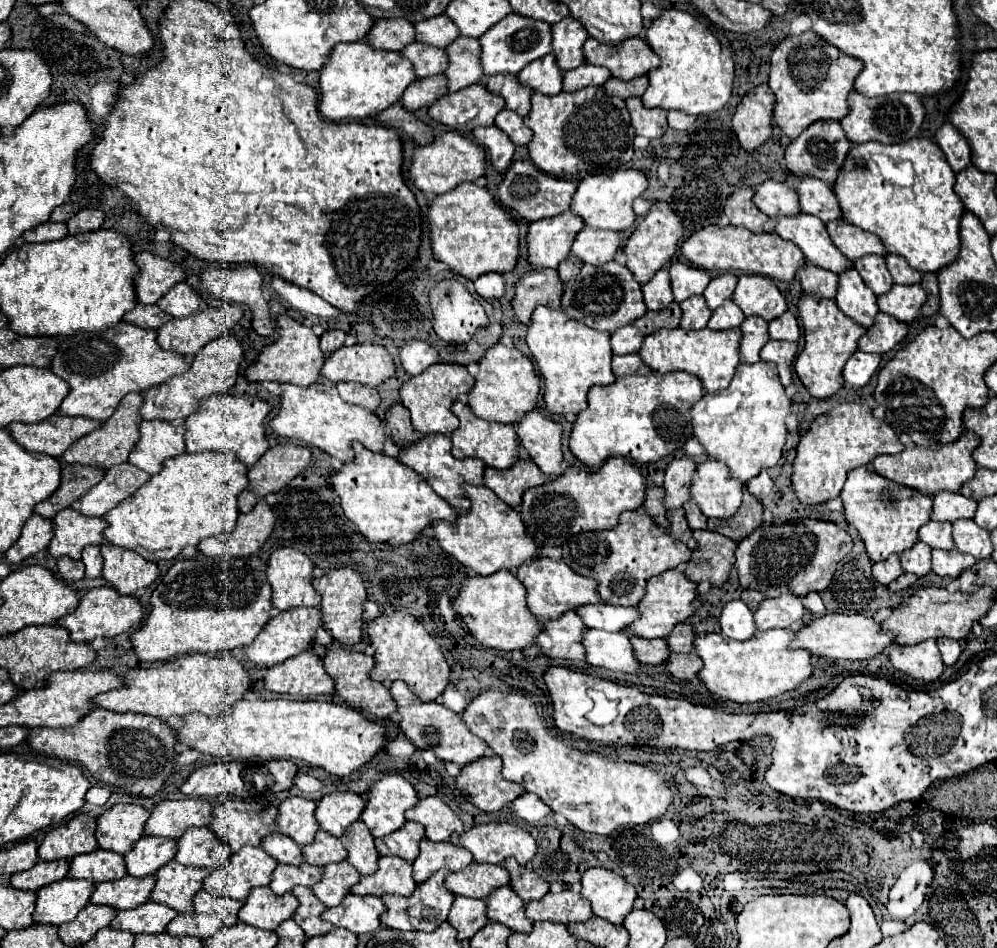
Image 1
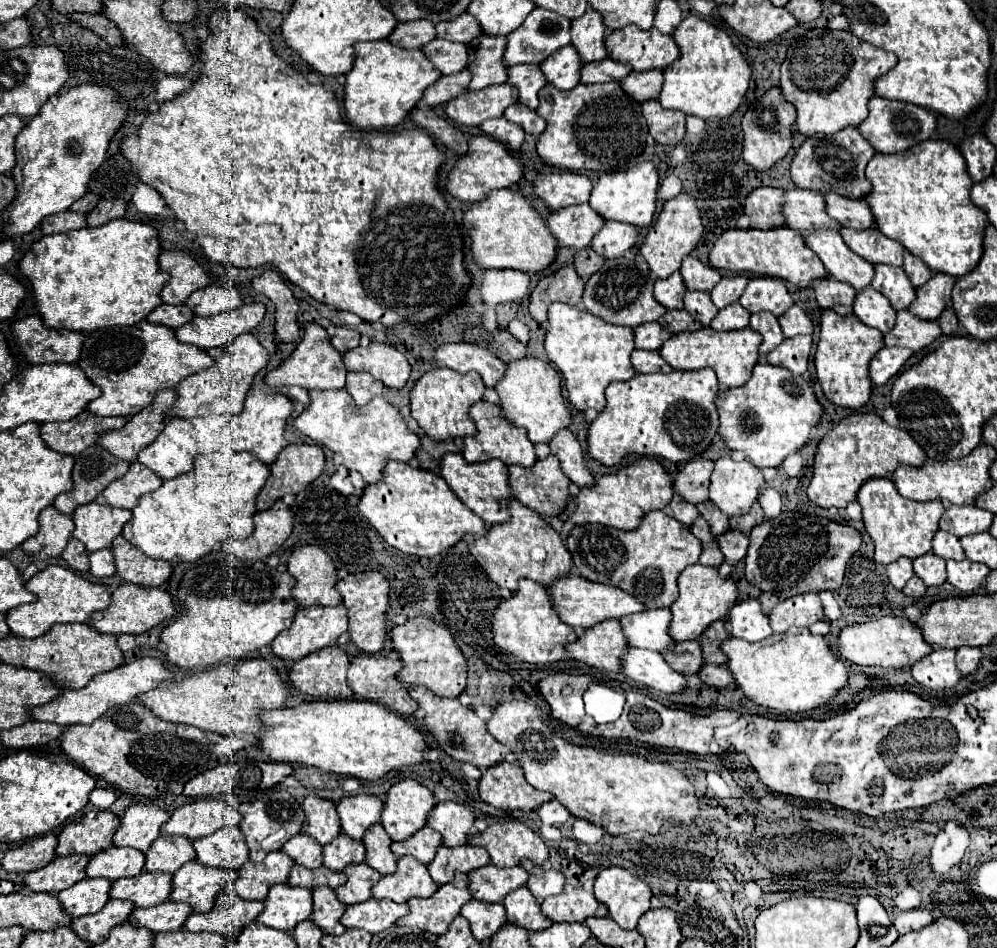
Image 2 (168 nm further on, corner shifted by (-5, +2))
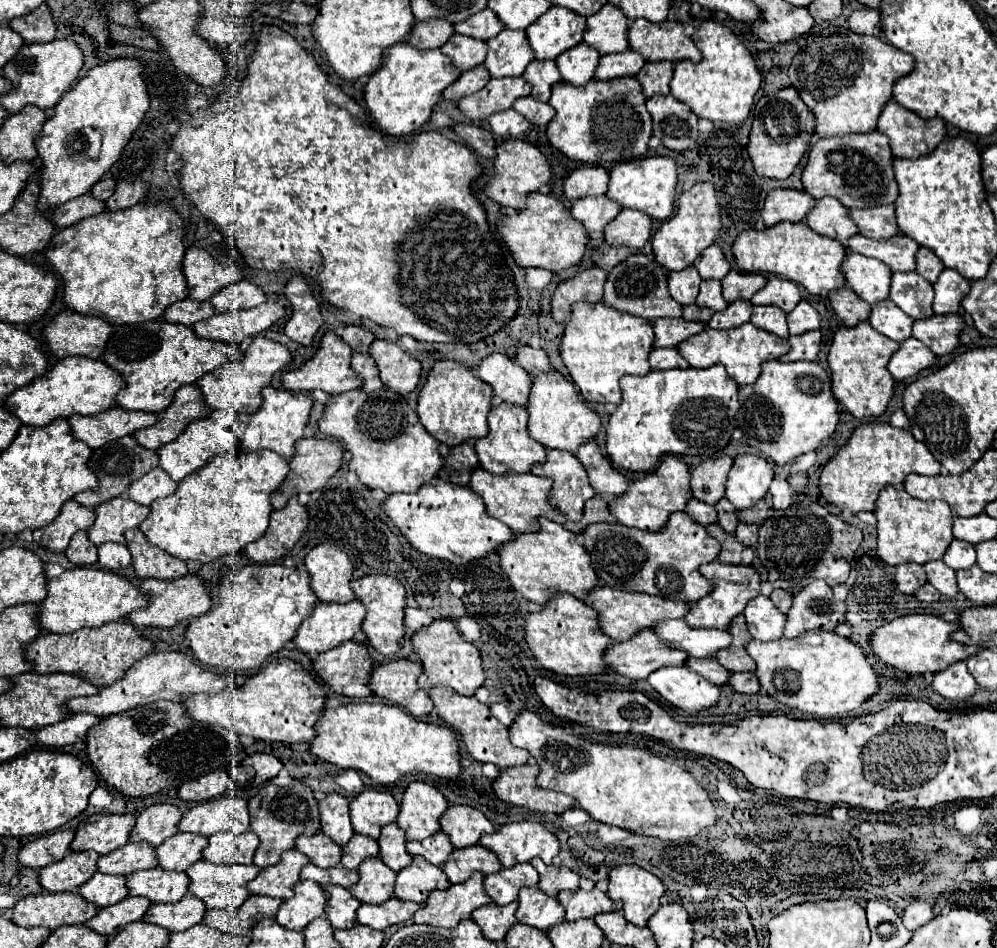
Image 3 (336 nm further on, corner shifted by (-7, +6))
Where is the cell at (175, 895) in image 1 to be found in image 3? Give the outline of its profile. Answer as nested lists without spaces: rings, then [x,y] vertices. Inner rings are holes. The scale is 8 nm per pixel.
[[[199,859],[197,863],[193,863],[187,869],[187,875],[191,877],[189,893],[203,899],[209,909],[223,909],[223,907],[235,909],[235,907],[241,907],[243,901],[249,897],[247,883],[253,881],[253,877],[257,877],[257,873],[259,873],[259,869],[255,865],[215,865],[205,859]]]

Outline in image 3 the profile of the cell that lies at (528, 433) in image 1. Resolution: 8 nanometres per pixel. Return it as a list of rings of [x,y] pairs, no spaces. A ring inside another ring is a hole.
[[[593,441],[581,445],[581,449],[577,451],[577,459],[585,465],[591,487],[601,495],[619,497],[631,485],[631,481],[613,467],[613,463],[601,453],[601,449]]]

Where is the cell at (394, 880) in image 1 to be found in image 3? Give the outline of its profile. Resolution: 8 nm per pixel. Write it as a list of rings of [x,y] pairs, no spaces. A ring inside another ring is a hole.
[[[413,857],[413,863],[397,873],[395,897],[401,901],[423,903],[431,891],[449,887],[451,883],[441,867],[431,865],[423,857]]]

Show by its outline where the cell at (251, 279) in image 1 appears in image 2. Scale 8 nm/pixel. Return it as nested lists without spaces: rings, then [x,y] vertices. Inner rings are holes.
[[[275,269],[263,271],[251,281],[251,289],[265,295],[275,305],[275,331],[281,341],[299,341],[301,329],[297,323],[297,301]]]

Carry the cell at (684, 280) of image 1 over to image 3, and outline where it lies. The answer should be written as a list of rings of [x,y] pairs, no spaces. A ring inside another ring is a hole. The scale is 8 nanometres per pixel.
[[[715,243],[715,245],[707,247],[697,257],[697,261],[693,265],[697,267],[697,271],[699,271],[699,275],[703,279],[723,279],[729,273],[729,269],[731,269],[727,257],[723,255],[721,243]]]

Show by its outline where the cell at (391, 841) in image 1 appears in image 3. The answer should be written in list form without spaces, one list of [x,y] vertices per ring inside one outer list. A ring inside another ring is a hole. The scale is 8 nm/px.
[[[443,831],[435,833],[433,837],[429,839],[423,839],[423,841],[409,841],[407,843],[407,853],[411,855],[421,855],[425,859],[429,859],[433,865],[441,867],[449,855],[453,851],[453,845],[449,841],[449,835],[445,835]]]

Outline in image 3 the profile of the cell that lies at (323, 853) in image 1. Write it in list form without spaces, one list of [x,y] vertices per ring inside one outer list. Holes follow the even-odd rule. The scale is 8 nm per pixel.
[[[353,835],[351,841],[343,847],[341,865],[345,869],[357,869],[365,859],[379,855],[379,845],[375,839],[365,835]]]

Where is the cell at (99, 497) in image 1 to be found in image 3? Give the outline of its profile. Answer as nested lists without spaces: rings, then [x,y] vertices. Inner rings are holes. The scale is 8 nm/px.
[[[153,469],[149,471],[145,477],[141,477],[139,481],[131,483],[129,487],[129,499],[141,503],[141,505],[151,505],[157,499],[163,499],[167,495],[173,495],[177,491],[177,483],[161,469]]]

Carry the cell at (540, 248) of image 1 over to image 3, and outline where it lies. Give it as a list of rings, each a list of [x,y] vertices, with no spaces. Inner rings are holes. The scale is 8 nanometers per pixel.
[[[607,195],[577,199],[571,207],[571,215],[585,225],[587,233],[603,231],[605,225],[613,221],[619,213],[621,213],[621,205],[617,205]]]

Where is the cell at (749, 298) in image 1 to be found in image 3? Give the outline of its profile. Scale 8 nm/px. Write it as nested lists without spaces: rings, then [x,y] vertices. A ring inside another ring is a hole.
[[[779,277],[769,279],[765,289],[757,291],[751,297],[753,305],[775,305],[775,307],[781,307],[785,313],[793,311],[799,301],[801,301],[801,291],[799,291],[797,283],[791,283],[791,281],[779,279]]]

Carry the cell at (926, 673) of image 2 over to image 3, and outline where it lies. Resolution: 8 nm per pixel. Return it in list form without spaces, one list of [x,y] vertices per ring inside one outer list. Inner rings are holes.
[[[963,661],[933,675],[931,685],[939,695],[943,695],[945,699],[957,701],[957,703],[969,701],[977,691],[977,683],[973,675],[967,671],[967,665]]]

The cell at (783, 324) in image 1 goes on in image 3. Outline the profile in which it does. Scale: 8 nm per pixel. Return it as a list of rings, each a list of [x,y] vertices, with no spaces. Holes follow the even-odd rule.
[[[801,301],[801,303],[787,315],[787,323],[789,323],[789,333],[791,333],[791,335],[801,335],[801,333],[819,329],[821,319],[819,319],[819,313],[817,313],[807,301]]]

